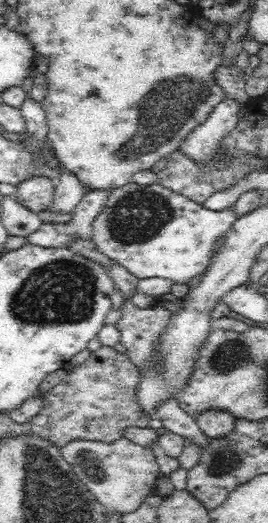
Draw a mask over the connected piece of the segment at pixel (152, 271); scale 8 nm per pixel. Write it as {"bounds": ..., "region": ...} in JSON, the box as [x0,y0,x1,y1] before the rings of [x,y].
{"bounds":[92,181,237,284],"region":[[[133,181],[125,186],[120,186],[119,188],[109,191],[109,197],[107,199],[106,206],[103,208],[101,214],[99,214],[92,225],[92,240],[97,244],[97,249],[101,253],[105,254],[112,262],[118,264],[118,266],[123,266],[130,274],[133,274],[137,279],[141,278],[167,278],[167,280],[172,280],[175,283],[187,284],[189,280],[195,278],[202,274],[210,266],[210,261],[212,260],[213,246],[216,242],[222,239],[226,233],[232,228],[233,224],[237,221],[237,215],[235,215],[235,208],[232,206],[228,210],[223,210],[221,212],[214,212],[213,210],[207,210],[203,205],[199,205],[194,202],[194,200],[187,199],[181,194],[173,192],[171,189],[161,186],[159,183],[155,182],[149,186],[143,186],[135,184]]]}

